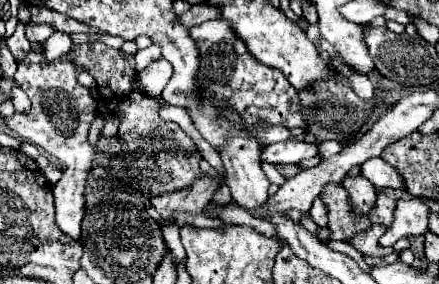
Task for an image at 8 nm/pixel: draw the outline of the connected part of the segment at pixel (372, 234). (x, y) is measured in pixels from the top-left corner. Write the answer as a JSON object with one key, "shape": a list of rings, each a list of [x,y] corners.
{"shape":[[[374,224],[374,226],[370,226],[368,230],[362,230],[360,234],[356,234],[356,238],[350,238],[348,242],[350,242],[358,252],[362,252],[362,254],[386,258],[386,256],[392,254],[394,250],[392,250],[392,248],[382,248],[382,246],[378,244],[378,240],[380,240],[380,236],[384,234],[384,230],[386,230],[384,226]]]}

